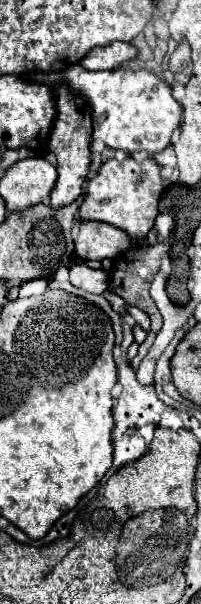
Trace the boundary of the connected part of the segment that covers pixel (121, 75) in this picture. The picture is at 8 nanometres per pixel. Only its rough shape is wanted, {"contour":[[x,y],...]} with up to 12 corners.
{"contour":[[76,64],[28,80],[64,82],[92,108],[92,140],[156,154],[182,106],[148,70]]}

